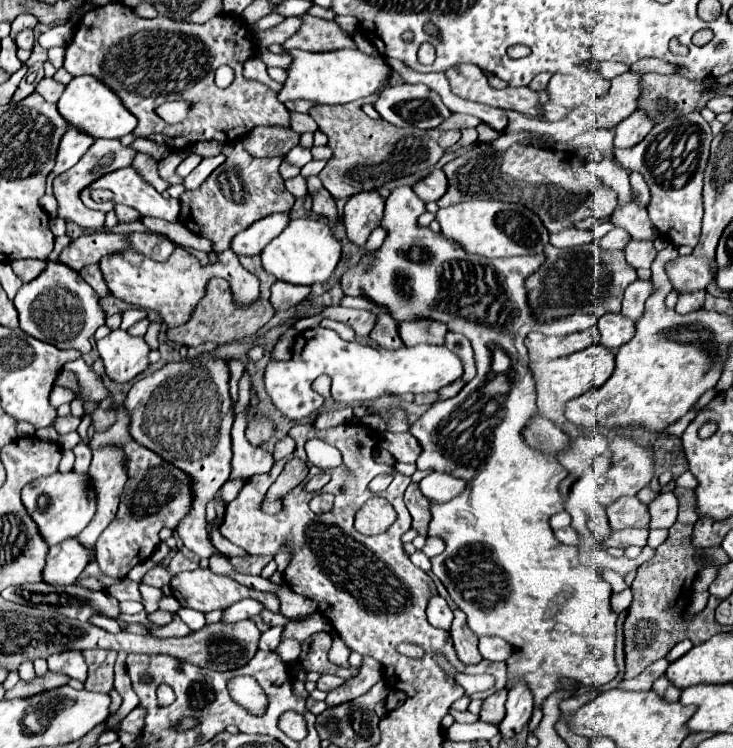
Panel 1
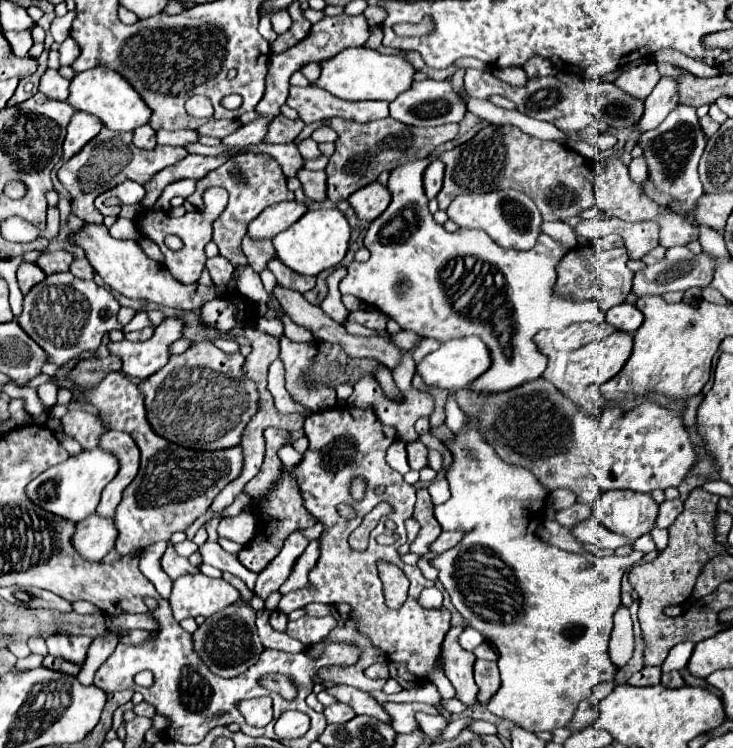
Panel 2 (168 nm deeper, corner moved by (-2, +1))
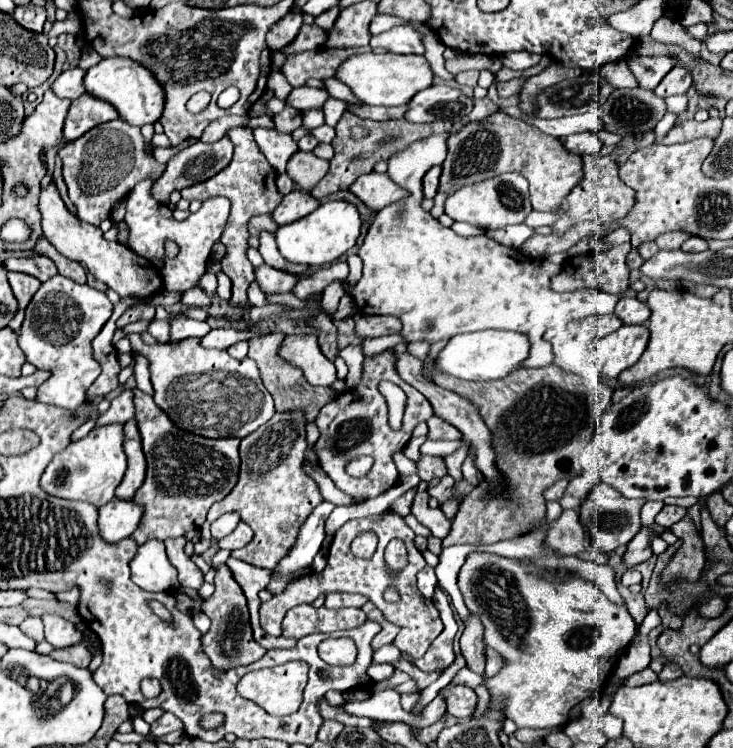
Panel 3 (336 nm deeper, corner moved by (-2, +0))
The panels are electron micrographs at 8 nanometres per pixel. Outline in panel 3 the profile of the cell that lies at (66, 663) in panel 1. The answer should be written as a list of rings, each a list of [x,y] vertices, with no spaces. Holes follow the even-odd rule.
[[[45,614],[41,616],[43,618],[43,624],[45,624],[45,640],[51,642],[55,648],[63,648],[67,644],[79,644],[83,634],[75,630],[75,626],[57,616],[57,614]]]

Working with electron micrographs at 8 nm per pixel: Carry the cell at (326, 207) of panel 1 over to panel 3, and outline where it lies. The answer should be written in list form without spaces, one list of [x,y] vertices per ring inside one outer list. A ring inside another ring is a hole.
[[[297,150],[287,162],[287,174],[307,192],[317,184],[317,180],[321,180],[327,174],[327,168],[329,168],[327,160],[317,158],[313,152],[301,150]]]

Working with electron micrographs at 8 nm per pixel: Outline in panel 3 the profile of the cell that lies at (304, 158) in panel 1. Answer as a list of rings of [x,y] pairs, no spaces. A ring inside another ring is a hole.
[[[330,97],[324,106],[325,124],[335,128],[342,114],[347,110],[347,102]]]

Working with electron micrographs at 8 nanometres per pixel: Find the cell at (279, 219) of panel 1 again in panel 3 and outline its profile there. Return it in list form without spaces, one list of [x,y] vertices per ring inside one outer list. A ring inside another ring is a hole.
[[[291,190],[287,196],[283,196],[281,204],[273,210],[273,220],[277,222],[277,226],[291,224],[291,222],[311,214],[319,204],[321,202],[317,198],[313,198],[309,192]]]

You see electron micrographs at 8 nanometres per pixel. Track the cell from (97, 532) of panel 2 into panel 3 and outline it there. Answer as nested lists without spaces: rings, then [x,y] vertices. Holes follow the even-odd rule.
[[[113,498],[99,508],[99,528],[107,542],[119,542],[135,532],[143,518],[143,506],[133,500]]]

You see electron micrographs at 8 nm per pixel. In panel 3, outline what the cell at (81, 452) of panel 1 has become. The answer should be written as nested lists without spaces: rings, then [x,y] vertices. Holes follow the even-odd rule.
[[[123,390],[113,402],[111,408],[97,420],[97,426],[109,424],[109,422],[127,422],[135,416],[135,404],[133,404],[133,392]]]

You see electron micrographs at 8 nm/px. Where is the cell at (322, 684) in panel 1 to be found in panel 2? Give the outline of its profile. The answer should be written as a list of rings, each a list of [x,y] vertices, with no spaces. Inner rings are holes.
[[[333,685],[327,687],[327,693],[333,695],[337,701],[345,701],[349,703],[357,715],[371,715],[379,721],[389,723],[389,715],[383,711],[383,707],[365,691],[357,689],[357,687],[349,687],[349,685]]]

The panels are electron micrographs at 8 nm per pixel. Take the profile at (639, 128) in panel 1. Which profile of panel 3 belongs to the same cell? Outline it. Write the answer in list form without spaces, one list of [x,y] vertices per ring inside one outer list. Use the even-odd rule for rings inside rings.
[[[673,68],[663,80],[661,84],[655,88],[655,94],[661,98],[673,96],[673,94],[687,94],[689,86],[691,86],[691,72],[687,68]]]

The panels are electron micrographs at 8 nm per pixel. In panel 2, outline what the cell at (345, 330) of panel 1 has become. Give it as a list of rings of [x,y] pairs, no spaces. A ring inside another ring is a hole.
[[[345,267],[335,269],[335,271],[329,275],[329,279],[327,279],[328,293],[320,306],[326,315],[337,323],[341,323],[341,325],[343,325],[345,317],[349,315],[349,311],[347,311],[343,305],[342,294],[338,288],[339,281],[343,279],[343,275],[345,275]]]

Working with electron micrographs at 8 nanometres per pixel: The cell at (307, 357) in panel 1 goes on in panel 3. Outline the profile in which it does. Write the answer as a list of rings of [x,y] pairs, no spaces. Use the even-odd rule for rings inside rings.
[[[483,330],[471,334],[459,334],[449,340],[443,352],[437,358],[437,368],[445,374],[463,378],[463,380],[499,380],[521,368],[529,358],[529,338],[519,332],[503,330]]]

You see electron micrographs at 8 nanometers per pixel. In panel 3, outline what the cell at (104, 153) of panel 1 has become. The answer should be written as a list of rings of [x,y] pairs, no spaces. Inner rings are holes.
[[[123,118],[91,128],[85,136],[61,146],[57,154],[63,162],[63,178],[69,188],[69,198],[77,208],[77,216],[93,226],[107,220],[113,206],[127,198],[139,180],[147,176],[159,178],[163,172],[163,166],[143,152],[141,128],[127,124]]]

